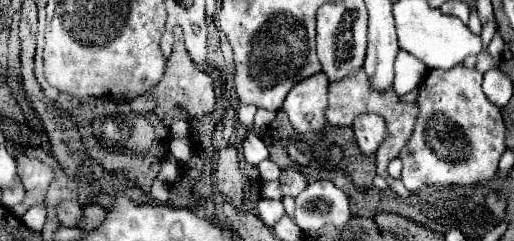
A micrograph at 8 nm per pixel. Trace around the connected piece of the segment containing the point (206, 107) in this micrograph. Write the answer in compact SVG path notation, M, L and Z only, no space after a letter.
M176 43L172 57L168 59L168 67L166 67L166 75L164 79L154 87L154 91L150 91L150 95L156 99L156 107L152 109L154 115L160 117L160 121L168 127L170 121L174 121L174 115L180 115L180 111L184 111L184 119L188 123L200 121L202 117L210 115L216 111L216 97L214 97L214 79L200 71L190 55L186 53L182 43Z

